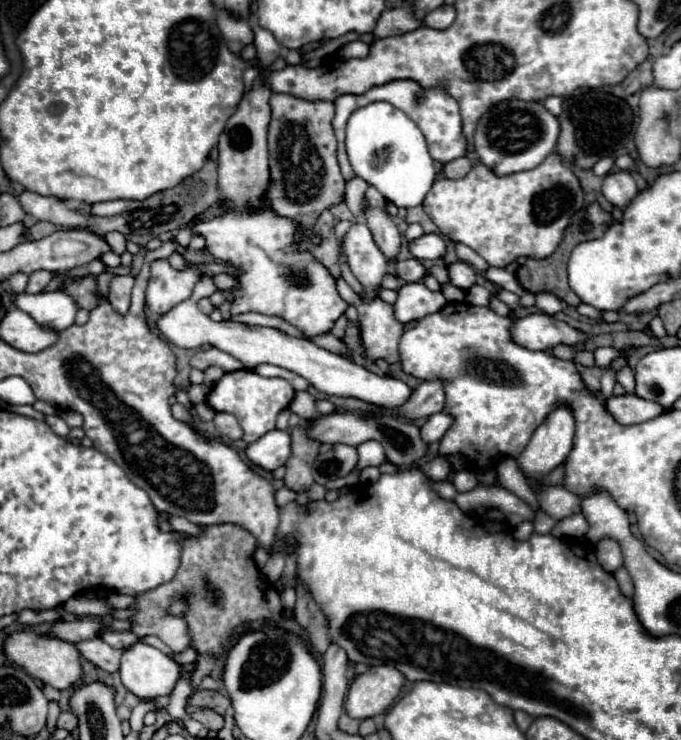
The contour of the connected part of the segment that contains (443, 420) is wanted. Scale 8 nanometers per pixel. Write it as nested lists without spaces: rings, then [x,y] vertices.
[[[444,412],[432,414],[424,422],[424,426],[420,428],[422,430],[422,442],[426,442],[426,444],[438,442],[444,436],[444,432],[450,428],[450,424],[452,424],[452,418],[448,414],[444,414]]]

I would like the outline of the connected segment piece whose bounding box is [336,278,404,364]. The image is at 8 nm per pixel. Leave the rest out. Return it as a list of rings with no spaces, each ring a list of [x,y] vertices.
[[[336,278],[336,288],[338,294],[358,310],[364,356],[370,362],[376,362],[378,358],[388,360],[388,364],[398,362],[398,340],[404,334],[404,324],[394,318],[394,308],[380,298],[372,302],[360,300],[360,296],[344,282],[344,278]]]

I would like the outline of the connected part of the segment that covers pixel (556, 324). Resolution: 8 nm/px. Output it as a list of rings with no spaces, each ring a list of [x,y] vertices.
[[[528,314],[524,318],[516,318],[510,334],[518,346],[528,350],[548,350],[556,344],[576,346],[588,338],[588,334],[548,314]]]

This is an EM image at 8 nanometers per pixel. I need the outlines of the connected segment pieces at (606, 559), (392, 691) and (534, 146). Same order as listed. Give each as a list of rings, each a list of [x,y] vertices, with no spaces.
[[[602,538],[598,544],[596,544],[596,558],[598,558],[598,564],[614,574],[618,568],[624,566],[624,556],[622,556],[622,548],[616,540],[612,538]]]
[[[372,666],[356,676],[346,698],[346,712],[350,718],[372,718],[386,712],[400,694],[406,678],[392,666]]]
[[[508,100],[492,106],[480,118],[474,134],[474,146],[480,162],[484,162],[496,174],[506,176],[506,174],[536,168],[548,154],[554,152],[558,132],[560,132],[558,118],[552,116],[542,106],[542,102]]]

